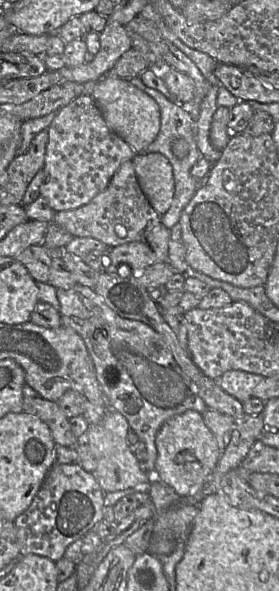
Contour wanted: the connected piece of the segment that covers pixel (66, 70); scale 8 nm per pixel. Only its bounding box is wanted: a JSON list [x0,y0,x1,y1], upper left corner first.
[54,21,132,83]

